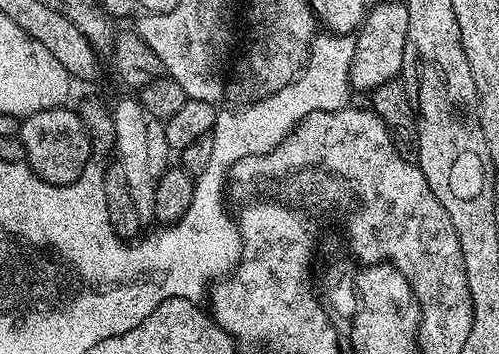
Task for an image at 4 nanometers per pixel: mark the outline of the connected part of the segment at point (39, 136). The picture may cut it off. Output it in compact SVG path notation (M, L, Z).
M63 105L25 116L17 133L17 138L21 139L26 150L25 162L45 183L57 187L75 183L81 177L86 164L92 159L90 155L92 140L86 133L82 116L77 110L69 111L68 108L69 106Z

